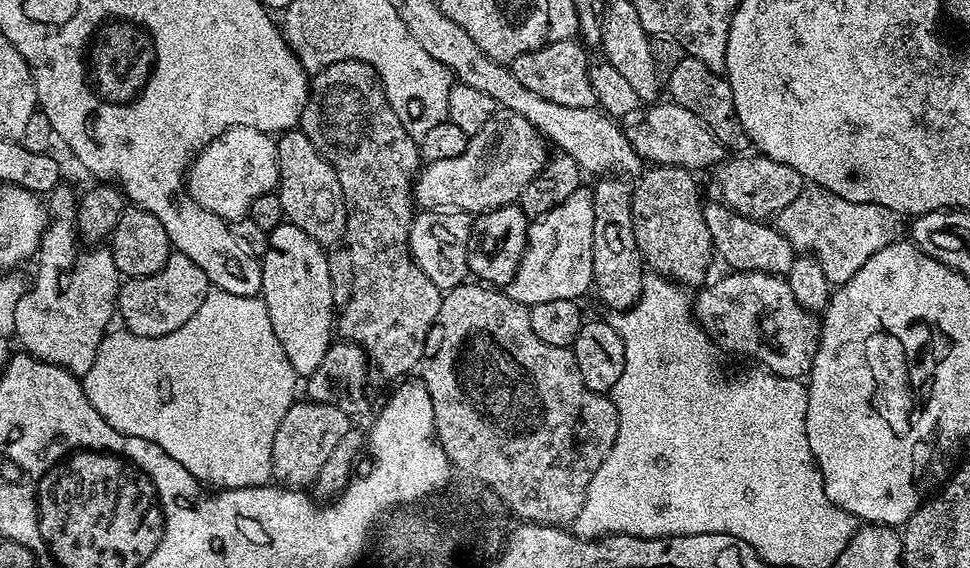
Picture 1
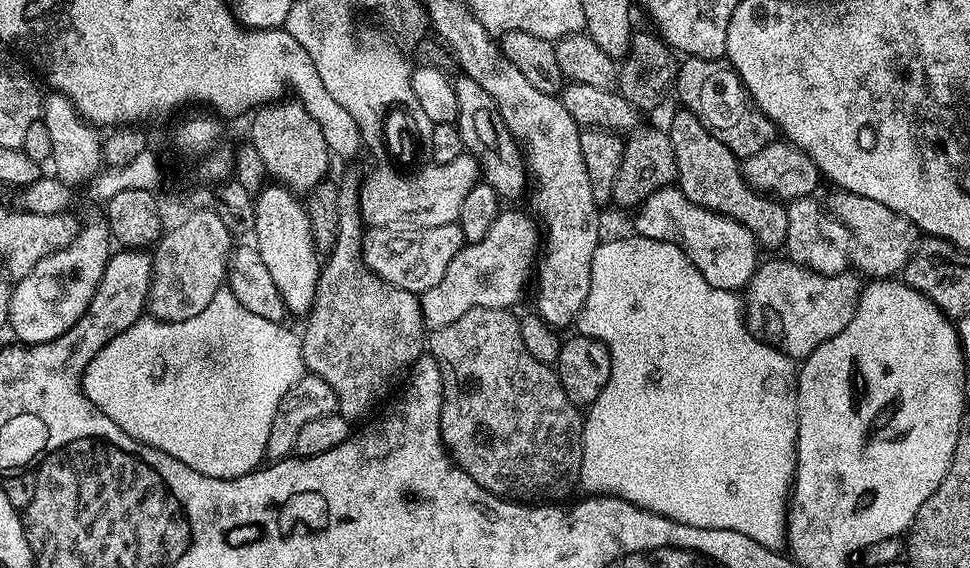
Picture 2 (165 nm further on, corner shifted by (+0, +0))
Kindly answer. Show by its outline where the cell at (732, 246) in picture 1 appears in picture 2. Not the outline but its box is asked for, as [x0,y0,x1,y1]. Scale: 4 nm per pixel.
[666,110,788,249]

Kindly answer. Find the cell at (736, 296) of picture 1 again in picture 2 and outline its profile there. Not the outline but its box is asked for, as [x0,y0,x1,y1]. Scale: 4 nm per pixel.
[743,258,861,362]

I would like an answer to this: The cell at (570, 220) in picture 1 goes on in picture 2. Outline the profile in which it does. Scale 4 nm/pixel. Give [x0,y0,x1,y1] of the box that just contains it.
[419,211,542,329]

